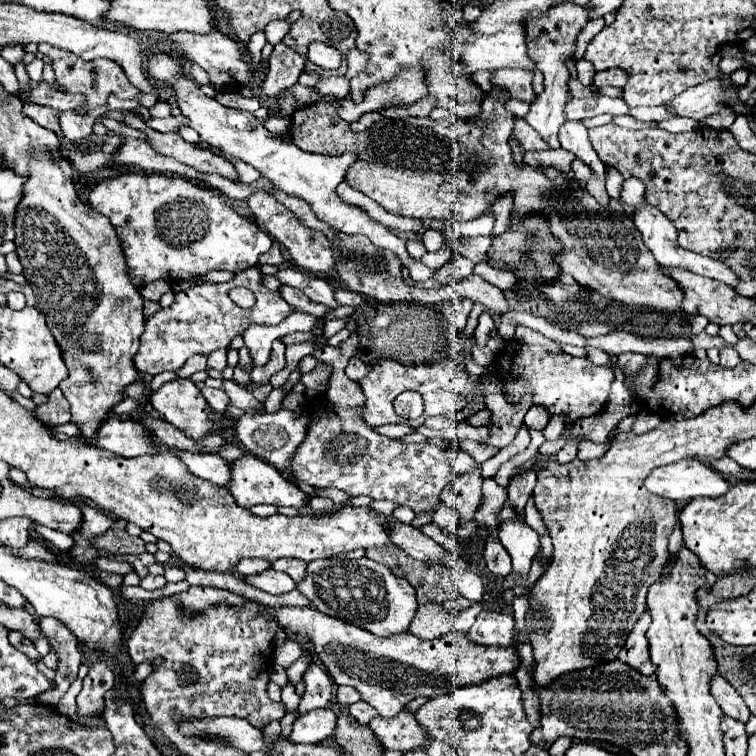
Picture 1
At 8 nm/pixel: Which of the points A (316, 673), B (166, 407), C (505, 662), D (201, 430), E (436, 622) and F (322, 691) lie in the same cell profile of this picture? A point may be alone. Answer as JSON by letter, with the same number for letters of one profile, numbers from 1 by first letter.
{"A":1,"B":2,"C":3,"D":2,"E":4,"F":1}

